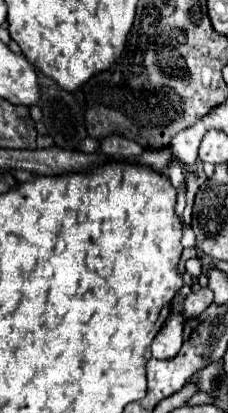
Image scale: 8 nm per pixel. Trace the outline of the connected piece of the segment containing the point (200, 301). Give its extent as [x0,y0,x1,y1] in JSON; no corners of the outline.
[184,287,212,317]

